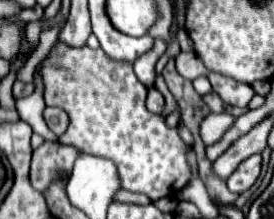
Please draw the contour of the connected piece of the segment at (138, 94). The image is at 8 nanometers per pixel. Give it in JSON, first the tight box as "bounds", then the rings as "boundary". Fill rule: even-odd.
{"bounds":[41,45,191,201],"boundary":[[[55,45],[51,53],[43,59],[41,75],[43,75],[43,98],[46,106],[60,107],[71,119],[67,133],[59,137],[61,143],[75,145],[85,153],[111,159],[119,169],[123,189],[133,191],[133,193],[145,193],[151,197],[151,201],[171,195],[171,185],[173,185],[173,193],[177,189],[181,191],[187,185],[189,175],[191,175],[187,157],[185,157],[187,145],[181,141],[177,127],[167,127],[161,115],[147,111],[145,107],[147,87],[133,73],[133,65],[111,61],[103,53],[103,49],[89,49],[89,47],[73,49],[73,47]]]}

